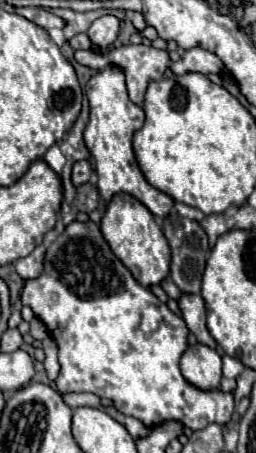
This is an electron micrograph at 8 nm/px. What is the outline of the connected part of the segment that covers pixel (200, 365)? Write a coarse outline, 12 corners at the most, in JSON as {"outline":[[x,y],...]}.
{"outline":[[194,344],[182,354],[180,370],[202,390],[220,386],[218,350]]}

